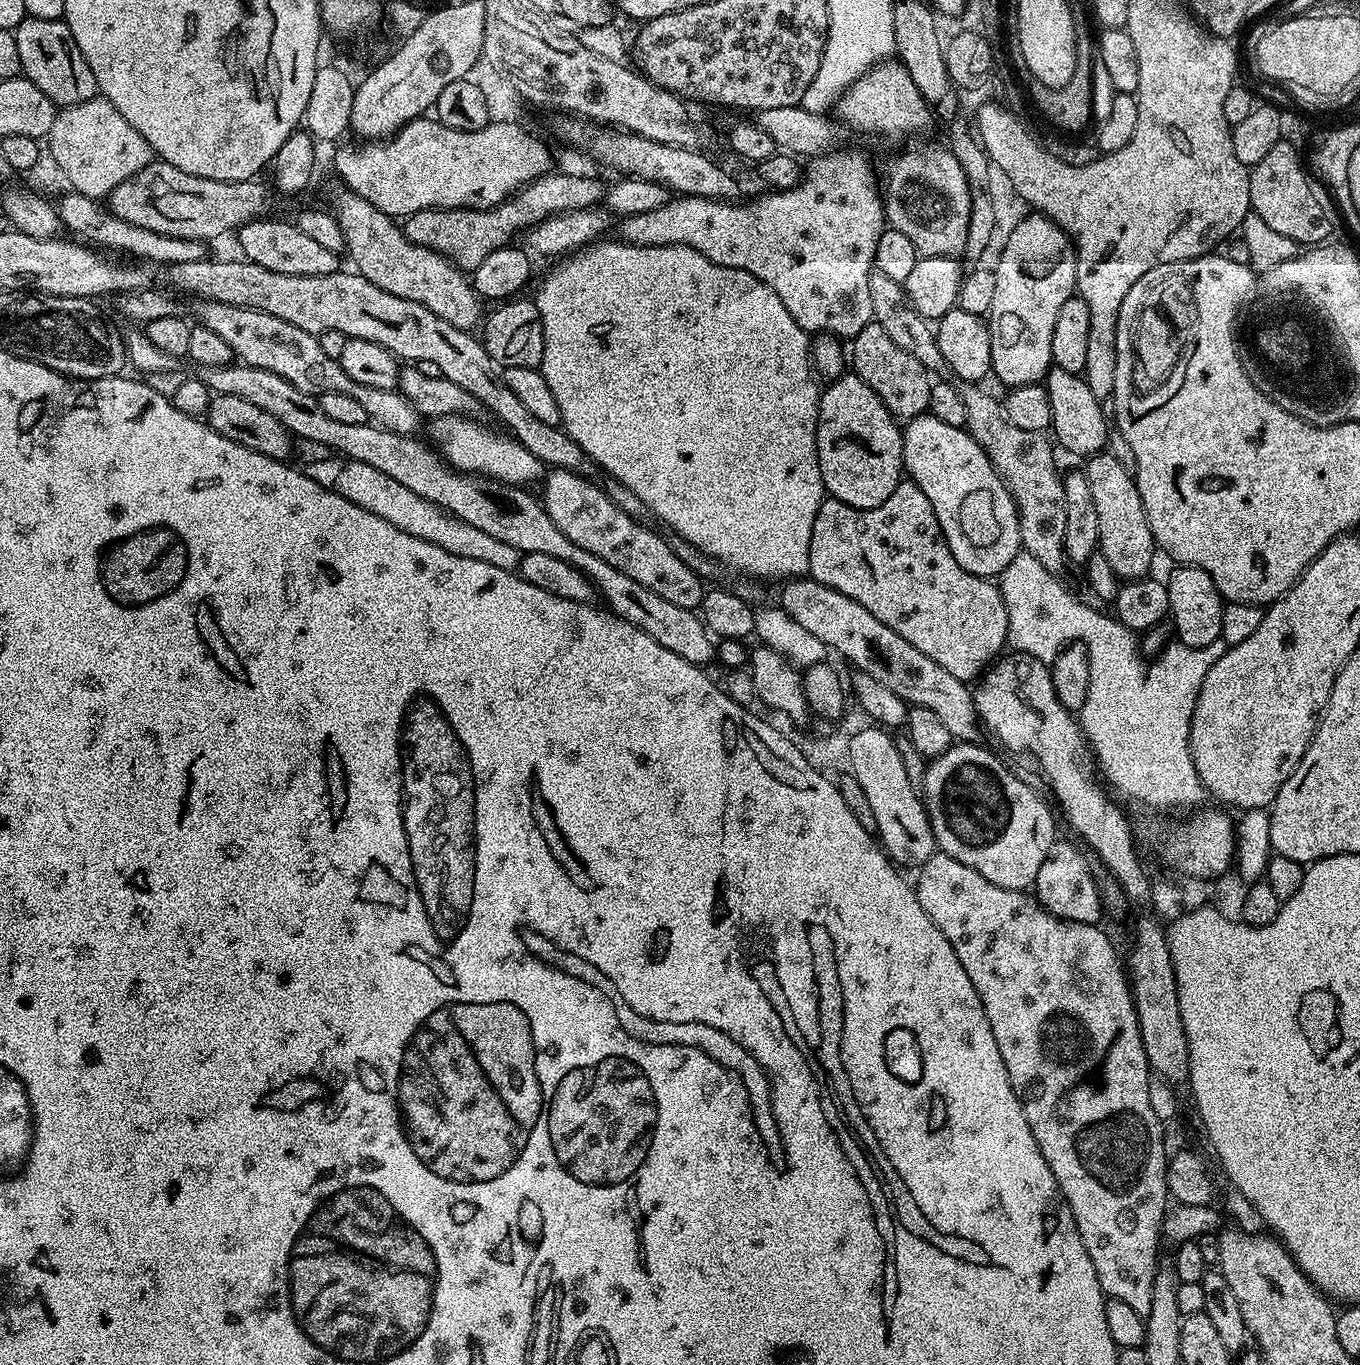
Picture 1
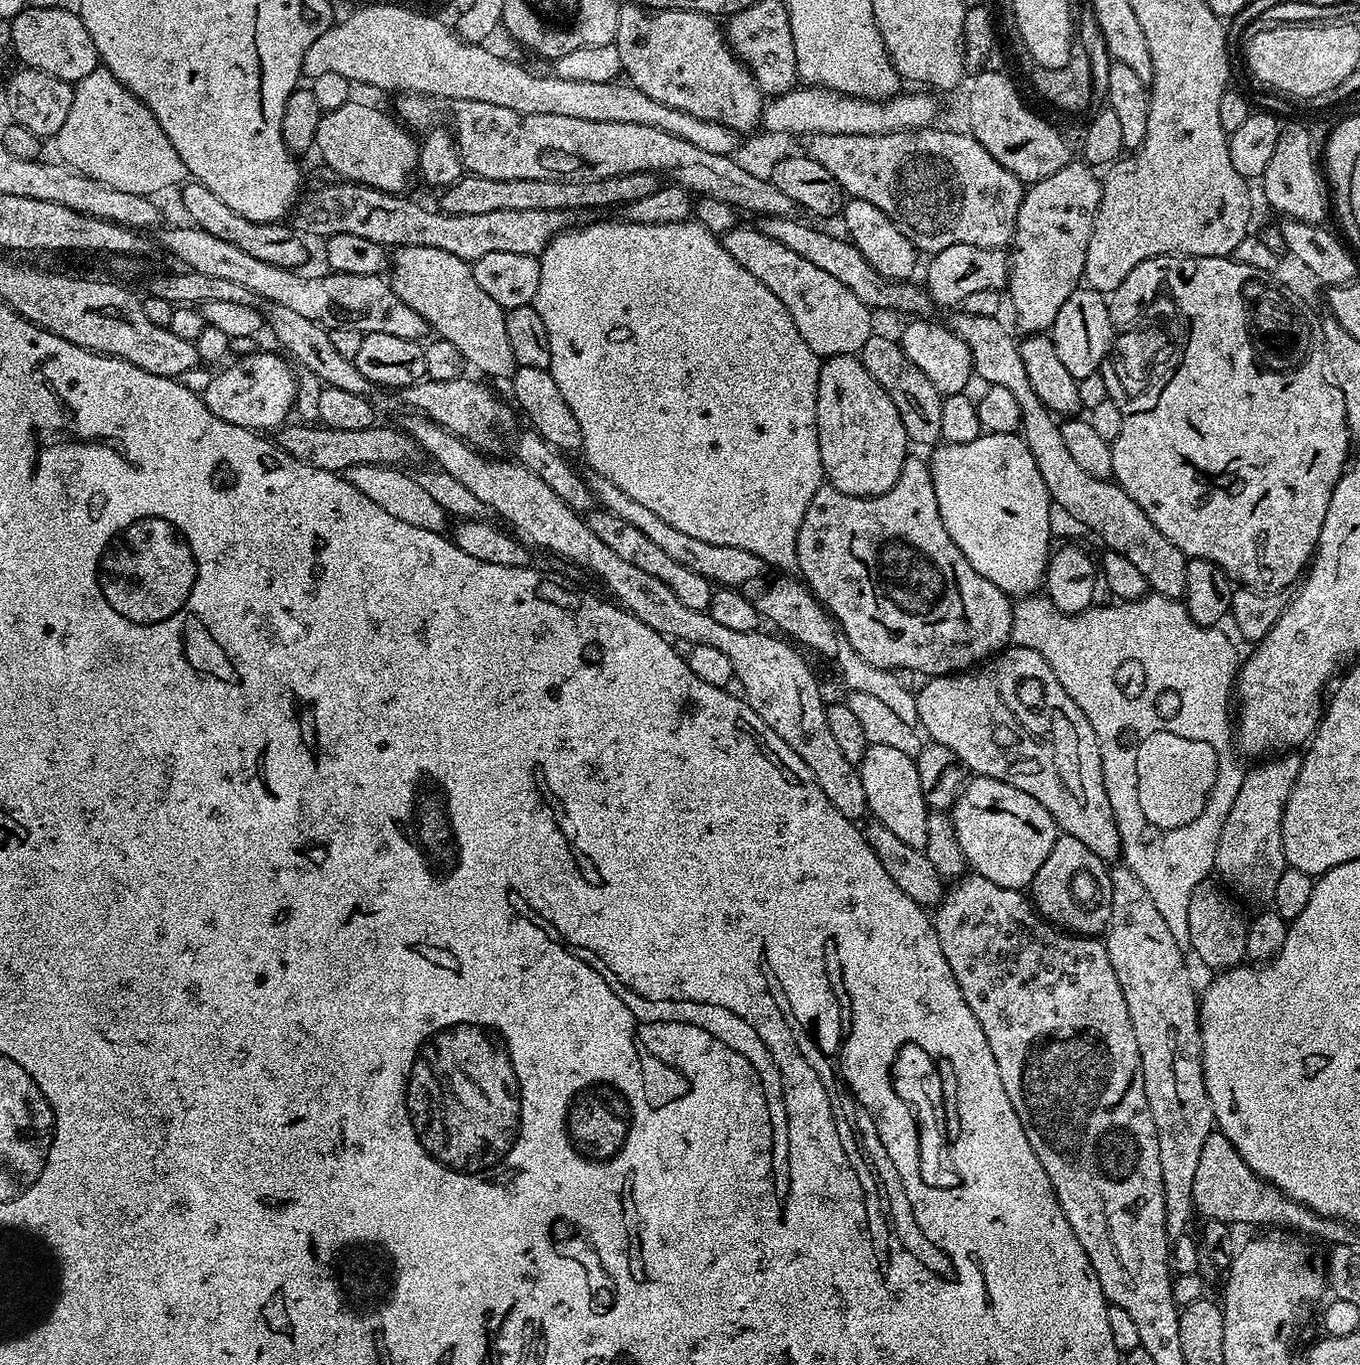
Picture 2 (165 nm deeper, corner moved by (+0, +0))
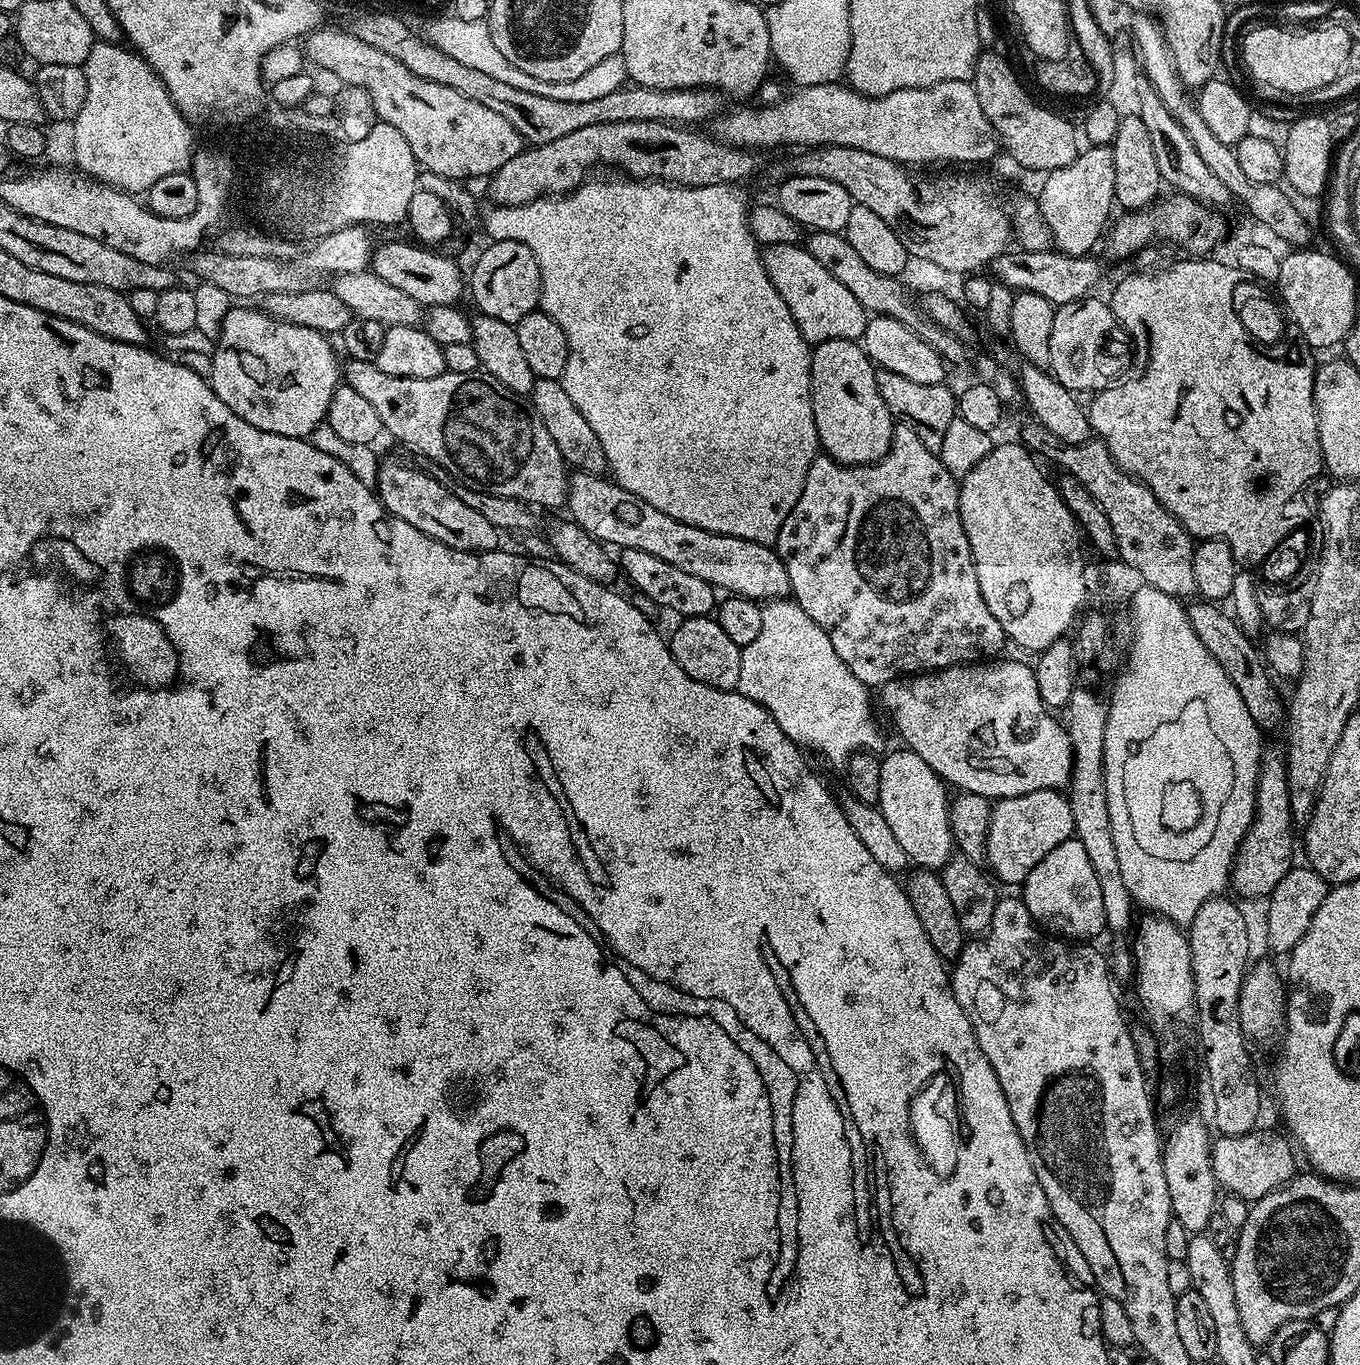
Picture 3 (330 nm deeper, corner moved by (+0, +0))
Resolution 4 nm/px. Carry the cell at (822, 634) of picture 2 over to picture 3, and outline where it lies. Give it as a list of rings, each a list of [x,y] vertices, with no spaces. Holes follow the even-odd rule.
[[[573,471],[568,481],[567,508],[572,515],[569,516],[571,523],[586,530],[586,534],[601,544],[616,550],[646,550],[646,554],[654,554],[654,558],[662,558],[662,562],[670,562],[670,566],[702,578],[702,582],[721,593],[745,596],[757,602],[785,599],[791,593],[789,574],[773,547],[678,522],[678,518],[662,514],[662,510],[650,506],[650,502],[642,502],[638,494],[630,494],[630,490],[611,478]]]

